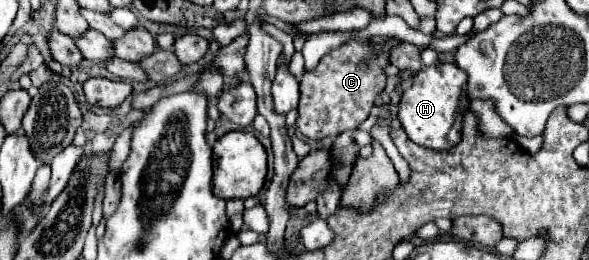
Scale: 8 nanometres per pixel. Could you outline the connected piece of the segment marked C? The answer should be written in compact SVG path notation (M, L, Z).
M348 41L344 43L342 47L330 51L328 55L324 55L318 63L318 67L314 71L308 71L304 73L302 81L300 81L300 105L298 105L298 121L296 121L296 127L302 135L306 135L308 139L324 139L324 137L336 137L338 133L344 133L344 131L354 131L368 115L370 115L370 109L374 105L374 99L378 97L380 91L384 91L384 85L386 85L386 75L382 73L382 67L384 65L390 65L388 63L388 53L390 49L400 43L400 41L388 41L384 51L378 53L378 55L372 55L372 49L368 43L364 41Z

